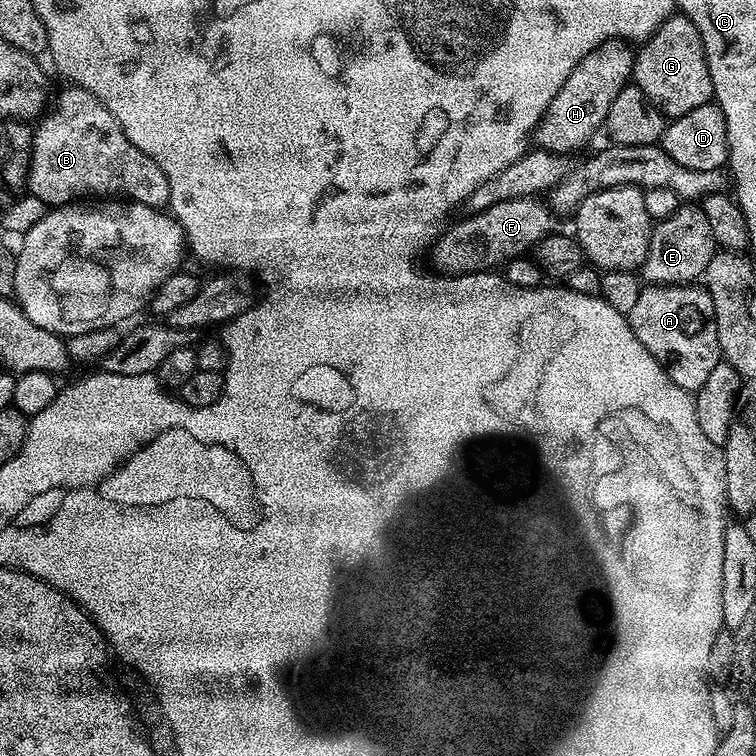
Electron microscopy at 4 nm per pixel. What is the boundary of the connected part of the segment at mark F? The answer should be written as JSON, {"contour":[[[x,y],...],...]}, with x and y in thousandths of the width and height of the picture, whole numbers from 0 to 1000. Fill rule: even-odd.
{"contour":[[[714,259],[675,262],[672,267],[653,267],[643,278],[615,284],[615,291],[604,296],[594,295],[574,324],[575,353],[595,362],[643,360],[660,356],[681,339],[702,335],[738,302],[731,276],[717,266]]]}

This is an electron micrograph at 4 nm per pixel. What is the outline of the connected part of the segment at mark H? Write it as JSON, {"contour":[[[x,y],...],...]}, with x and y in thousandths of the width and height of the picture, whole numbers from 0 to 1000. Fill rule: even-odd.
{"contour":[[[825,50],[799,53],[759,93],[754,93],[754,103],[743,108],[743,119],[733,124],[728,140],[721,146],[706,176],[710,192],[731,200],[747,200],[776,188],[788,173],[799,169],[799,157],[807,151],[807,140],[812,140],[812,130],[836,106],[836,89],[841,86],[839,63]]]}

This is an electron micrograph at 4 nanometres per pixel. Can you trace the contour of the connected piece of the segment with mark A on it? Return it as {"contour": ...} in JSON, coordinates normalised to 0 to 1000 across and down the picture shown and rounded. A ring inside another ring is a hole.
{"contour":[[[857,376],[848,380],[844,389],[844,399],[829,417],[831,429],[844,442],[844,452],[865,468],[865,474],[876,485],[878,493],[885,497],[906,521],[919,521],[934,505],[939,489],[955,480],[952,459],[950,458],[950,431],[944,421],[944,399],[939,389],[930,378],[915,376]]]}

